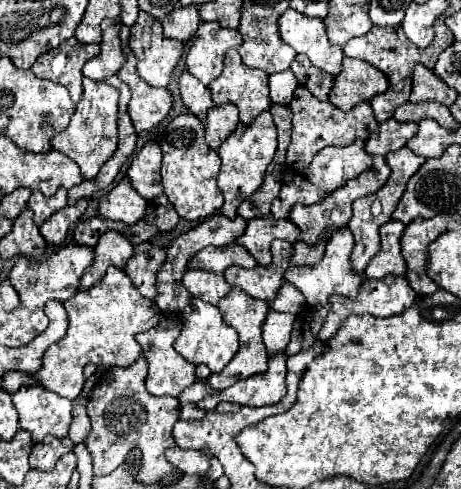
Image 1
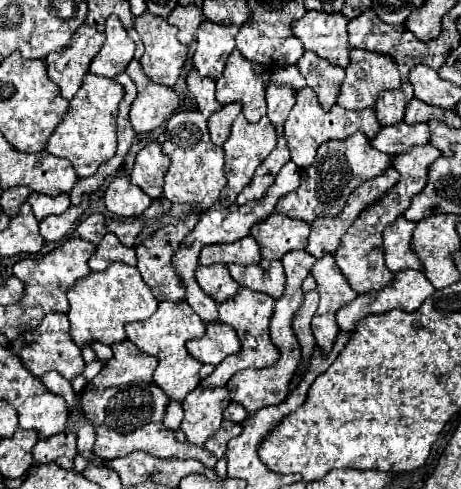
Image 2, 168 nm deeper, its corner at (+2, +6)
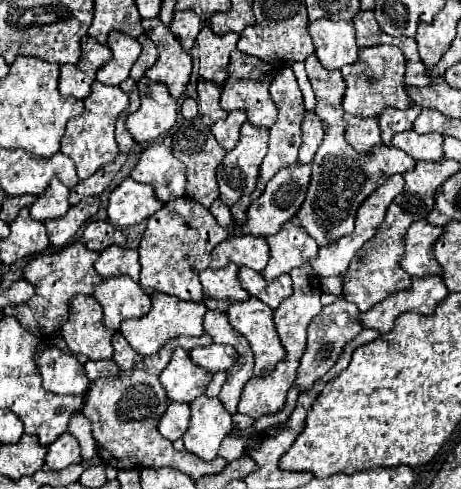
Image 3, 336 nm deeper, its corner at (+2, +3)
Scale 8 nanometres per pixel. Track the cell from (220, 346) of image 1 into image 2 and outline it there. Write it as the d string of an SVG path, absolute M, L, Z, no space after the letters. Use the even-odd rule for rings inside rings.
M205 322L205 334L187 342L187 350L203 364L217 366L225 356L241 348L237 332L223 322Z

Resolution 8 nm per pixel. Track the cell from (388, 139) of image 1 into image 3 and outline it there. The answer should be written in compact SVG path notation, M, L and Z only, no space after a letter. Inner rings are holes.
M413 129L397 133L393 137L393 147L405 151L415 161L441 161L443 159L443 137L439 133L419 135Z

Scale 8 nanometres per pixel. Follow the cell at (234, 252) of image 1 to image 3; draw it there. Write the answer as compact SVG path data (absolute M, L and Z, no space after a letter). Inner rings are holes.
M229 237L223 243L219 243L211 251L210 267L219 269L235 263L239 267L251 267L255 271L263 271L269 261L269 245L265 237Z

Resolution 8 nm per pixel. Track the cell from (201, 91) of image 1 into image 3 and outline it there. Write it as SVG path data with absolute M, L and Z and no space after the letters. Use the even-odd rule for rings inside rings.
M201 79L197 83L197 105L199 105L199 115L209 117L211 121L217 119L225 119L229 113L221 109L219 99L221 99L221 85L213 83L213 81L205 81Z

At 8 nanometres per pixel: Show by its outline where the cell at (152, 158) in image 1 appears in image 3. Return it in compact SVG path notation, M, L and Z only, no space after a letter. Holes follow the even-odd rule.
M155 143L141 153L137 167L131 171L131 177L139 183L153 185L157 199L163 203L185 197L185 165L173 155L171 147L163 143Z

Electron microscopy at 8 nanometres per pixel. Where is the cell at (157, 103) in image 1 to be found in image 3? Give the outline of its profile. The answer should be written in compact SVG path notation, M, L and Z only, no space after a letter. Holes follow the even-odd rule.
M143 77L139 83L141 107L127 117L127 129L137 143L153 141L165 135L177 119L177 101L169 95L165 85Z

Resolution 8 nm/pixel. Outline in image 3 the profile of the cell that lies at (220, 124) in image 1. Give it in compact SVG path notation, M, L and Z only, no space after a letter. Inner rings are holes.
M233 111L229 113L227 119L223 121L217 121L211 131L217 139L217 143L225 149L225 151L231 151L237 147L239 143L239 131L241 131L241 125L247 121L247 115L243 111Z

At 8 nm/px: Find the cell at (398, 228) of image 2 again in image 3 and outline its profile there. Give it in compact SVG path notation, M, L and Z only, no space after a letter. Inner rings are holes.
M417 221L409 227L405 237L405 257L401 259L401 267L415 277L425 275L441 275L443 269L433 255L433 241L443 235L443 227L429 225L427 221Z

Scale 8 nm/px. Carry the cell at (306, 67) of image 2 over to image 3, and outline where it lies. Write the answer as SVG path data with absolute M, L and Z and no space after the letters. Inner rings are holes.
M309 55L305 59L305 65L307 65L307 75L309 75L309 81L311 81L311 87L313 87L313 93L315 93L315 99L317 99L315 113L323 121L325 137L323 137L323 141L319 145L319 151L315 153L315 159L313 159L313 181L311 181L309 193L307 193L305 203L301 205L295 221L319 243L319 247L325 247L325 245L331 245L337 239L353 233L353 229L355 229L355 215L357 215L357 209L361 207L361 203L365 201L365 197L369 197L377 187L381 187L391 175L395 175L395 173L407 173L417 163L413 161L413 157L401 153L401 149L395 149L395 147L385 149L385 145L381 145L381 149L377 149L377 153L369 153L369 157L357 155L355 149L345 141L345 127L347 127L347 123L345 123L345 111L341 107L341 101L343 101L343 95L345 95L345 87L347 85L343 81L341 73L339 71L325 69L317 61L317 55Z

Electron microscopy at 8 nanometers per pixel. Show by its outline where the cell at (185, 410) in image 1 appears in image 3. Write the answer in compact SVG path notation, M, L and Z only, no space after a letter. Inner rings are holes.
M197 397L191 403L191 425L183 435L185 447L197 447L197 457L213 461L223 437L233 429L231 415L221 409L217 397Z

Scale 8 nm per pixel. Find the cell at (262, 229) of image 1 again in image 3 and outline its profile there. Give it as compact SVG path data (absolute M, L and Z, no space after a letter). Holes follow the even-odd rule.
M285 223L285 229L277 235L269 235L267 243L271 247L271 259L263 269L263 279L273 281L295 267L303 267L313 257L317 257L317 243L301 229L297 223Z

